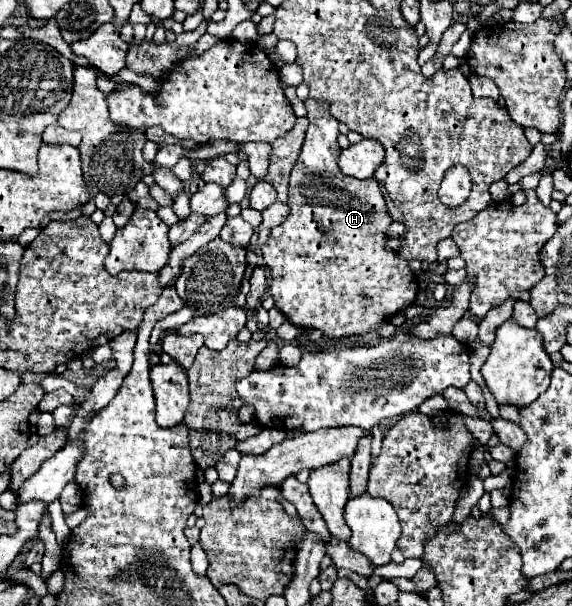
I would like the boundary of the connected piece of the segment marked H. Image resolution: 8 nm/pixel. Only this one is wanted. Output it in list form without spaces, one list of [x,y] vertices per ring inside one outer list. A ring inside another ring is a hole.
[[[311,97],[305,101],[307,107],[307,117],[309,117],[309,127],[307,127],[307,137],[303,143],[303,149],[299,153],[299,161],[293,167],[291,173],[291,181],[289,181],[289,215],[287,219],[271,231],[271,239],[267,245],[263,245],[263,263],[269,267],[271,273],[271,295],[275,299],[275,307],[297,327],[305,327],[305,329],[319,329],[323,331],[323,337],[327,339],[339,339],[339,337],[349,337],[349,335],[365,335],[371,329],[377,329],[383,321],[395,317],[399,311],[403,311],[407,305],[415,303],[417,297],[417,289],[419,289],[419,281],[415,277],[415,273],[409,269],[409,263],[405,259],[401,259],[397,255],[397,251],[391,251],[385,247],[385,243],[389,241],[387,237],[387,229],[393,223],[389,211],[387,211],[387,203],[385,203],[385,195],[379,189],[379,183],[375,179],[355,179],[355,177],[347,177],[341,173],[337,159],[339,159],[339,145],[337,145],[337,137],[339,137],[339,121],[329,113],[329,103],[325,101],[313,101]]]

